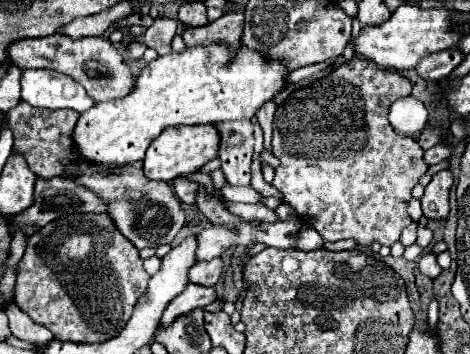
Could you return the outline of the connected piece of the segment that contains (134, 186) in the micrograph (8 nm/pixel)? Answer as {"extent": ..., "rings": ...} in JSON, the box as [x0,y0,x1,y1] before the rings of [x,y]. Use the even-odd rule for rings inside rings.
{"extent":[74,161,186,248],"rings":[[[143,161],[123,166],[113,172],[104,174],[98,166],[80,166],[80,176],[74,180],[76,184],[88,186],[94,194],[102,196],[108,202],[108,214],[114,218],[118,230],[138,248],[158,248],[162,244],[172,244],[176,234],[186,222],[184,210],[176,200],[174,192],[166,182],[148,180],[144,176]]]}

